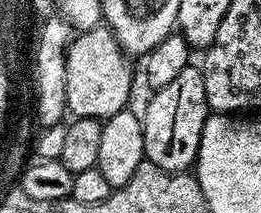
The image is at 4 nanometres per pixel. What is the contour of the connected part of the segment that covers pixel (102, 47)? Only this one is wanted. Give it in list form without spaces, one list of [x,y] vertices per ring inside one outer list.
[[[105,24],[98,25],[95,29],[83,29],[71,40],[66,48],[66,107],[74,117],[96,117],[105,119],[116,115],[121,109],[127,108],[130,101],[130,84],[134,77],[130,74],[131,58],[122,52],[118,40],[107,29]]]

